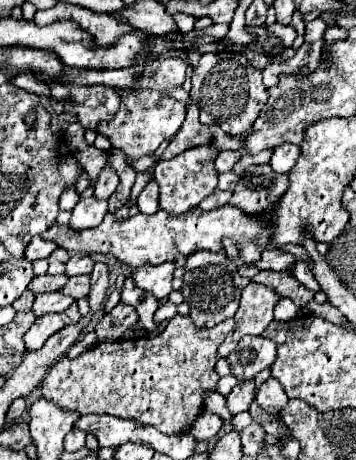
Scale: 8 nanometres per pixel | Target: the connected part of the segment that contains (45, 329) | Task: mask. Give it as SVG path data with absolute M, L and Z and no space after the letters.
M74 302L70 308L66 308L64 312L48 314L48 316L38 318L38 320L30 326L28 334L24 334L26 348L28 348L28 350L38 350L52 334L56 334L56 332L62 330L64 326L70 326L70 324L74 324L74 322L80 322L80 318L82 318L82 314L78 312L76 302Z

